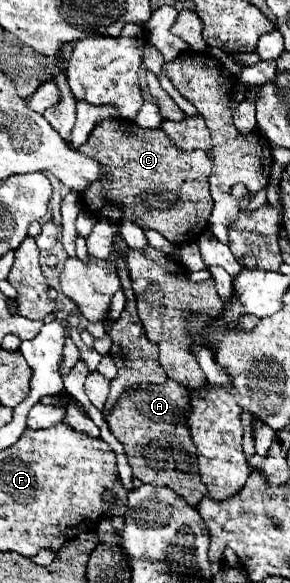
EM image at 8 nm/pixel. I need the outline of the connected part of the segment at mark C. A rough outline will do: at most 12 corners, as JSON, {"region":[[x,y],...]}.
{"region":[[95,126],[79,152],[103,178],[81,192],[123,222],[195,242],[213,210],[207,152],[181,152],[161,128]]}

